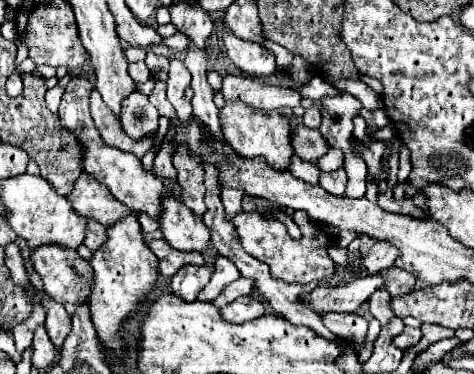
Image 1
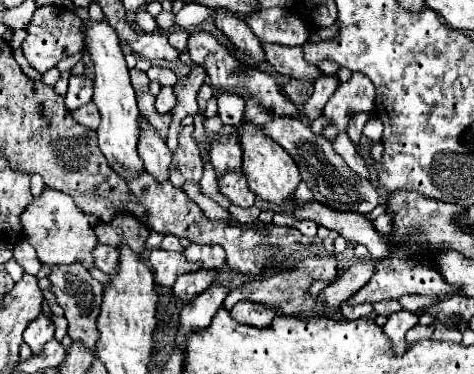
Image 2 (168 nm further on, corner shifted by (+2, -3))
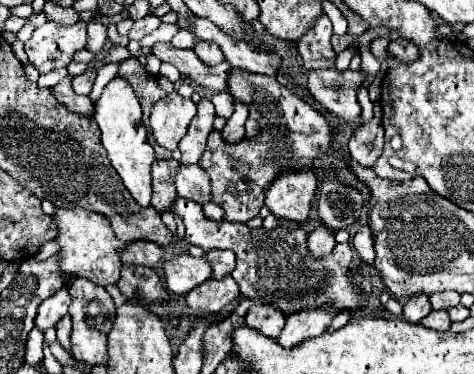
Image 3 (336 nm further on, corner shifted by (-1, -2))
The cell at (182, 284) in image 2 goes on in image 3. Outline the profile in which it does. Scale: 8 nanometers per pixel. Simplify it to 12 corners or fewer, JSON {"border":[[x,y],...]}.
{"border":[[207,280],[185,300],[203,316],[217,316],[239,298],[237,282]]}

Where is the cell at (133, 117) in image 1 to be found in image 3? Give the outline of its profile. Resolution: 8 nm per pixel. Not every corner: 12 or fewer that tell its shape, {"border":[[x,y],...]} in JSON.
{"border":[[153,162],[151,206],[163,214],[177,198],[179,162]]}

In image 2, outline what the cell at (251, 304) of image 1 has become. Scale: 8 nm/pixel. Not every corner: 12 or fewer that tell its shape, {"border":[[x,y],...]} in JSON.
{"border":[[240,301],[230,315],[244,325],[268,327],[276,311]]}

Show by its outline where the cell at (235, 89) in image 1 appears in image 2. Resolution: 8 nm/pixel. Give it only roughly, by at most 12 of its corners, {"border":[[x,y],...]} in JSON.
{"border":[[218,95],[218,115],[226,125],[244,117],[244,99]]}

